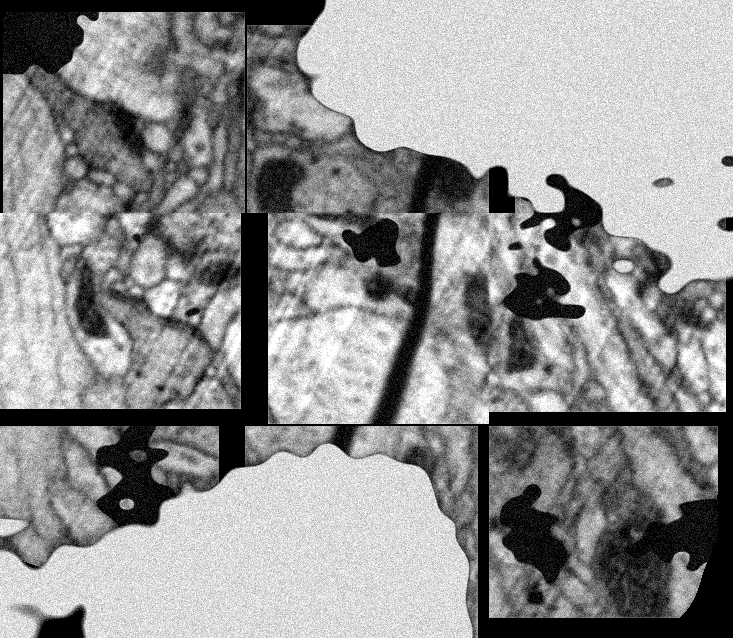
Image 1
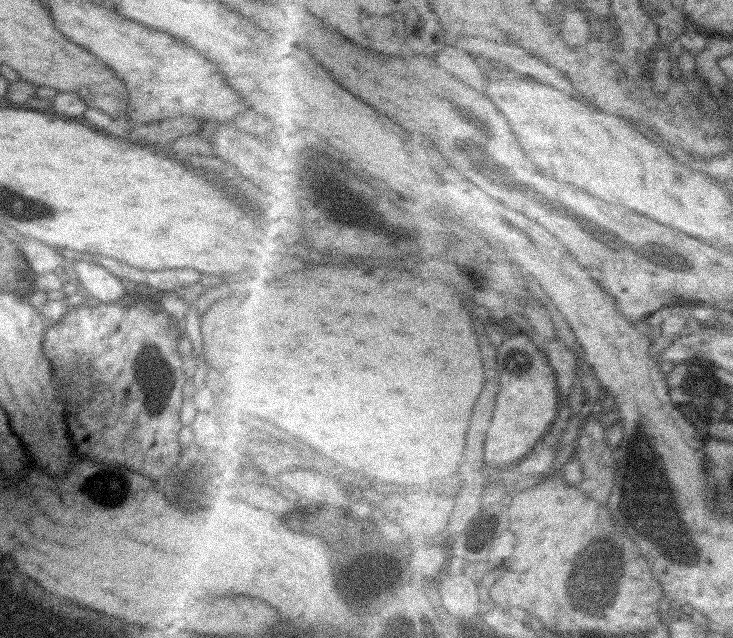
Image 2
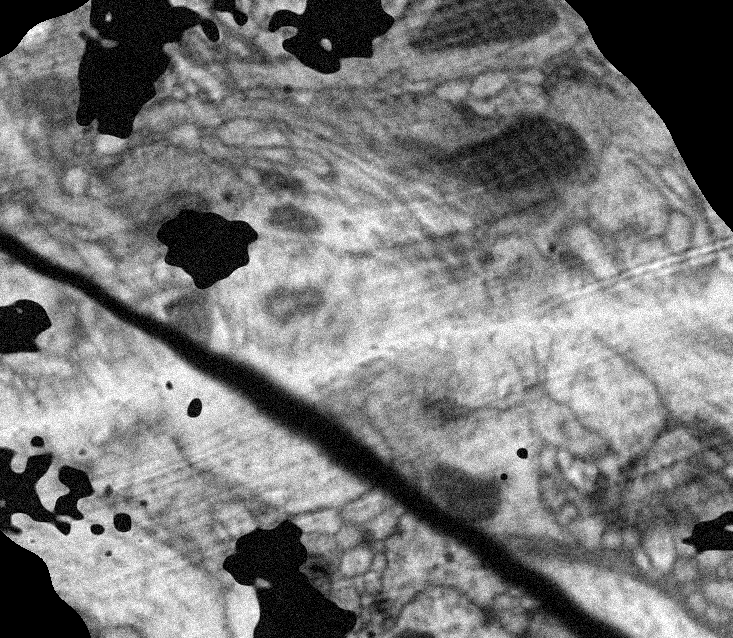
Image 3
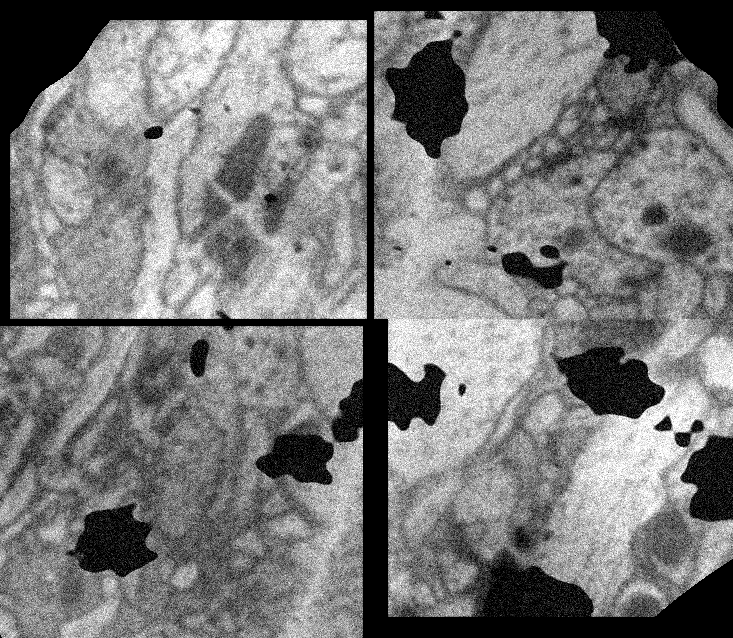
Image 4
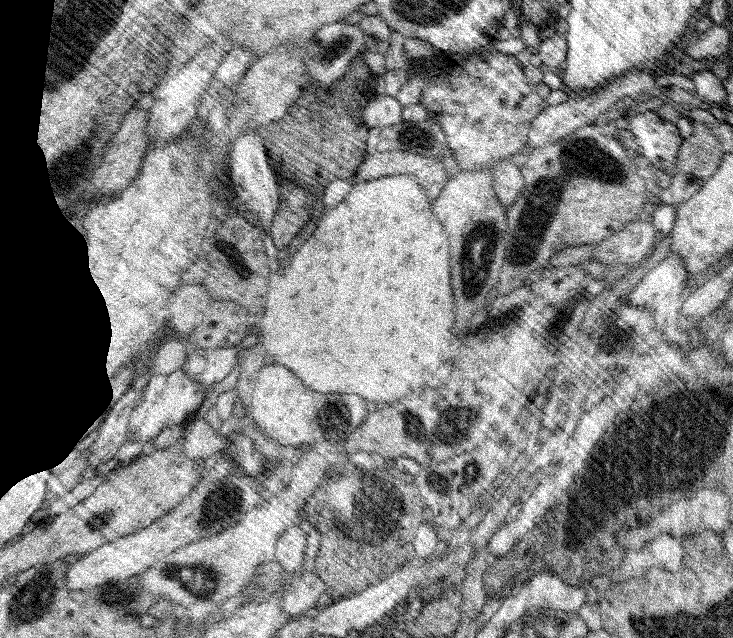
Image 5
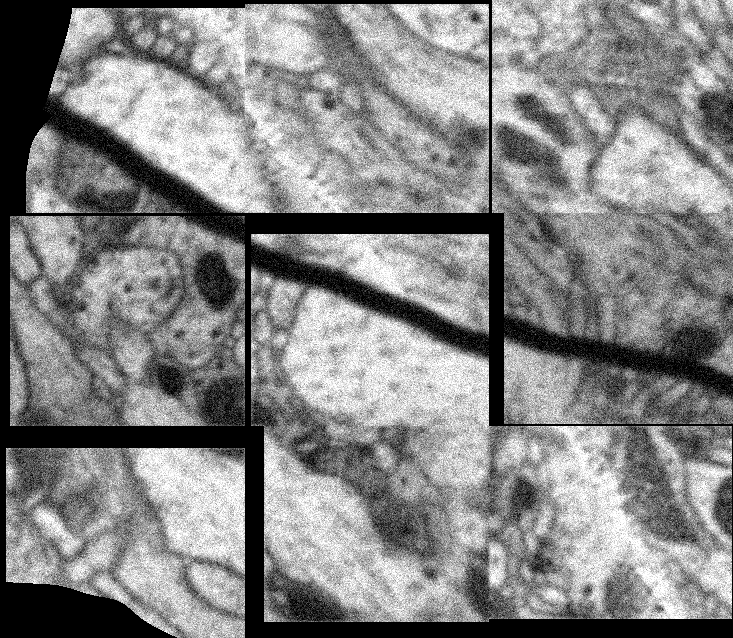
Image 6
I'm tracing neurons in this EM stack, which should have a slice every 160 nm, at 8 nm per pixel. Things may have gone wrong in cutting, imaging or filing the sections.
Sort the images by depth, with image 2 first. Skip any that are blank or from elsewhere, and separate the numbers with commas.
2, 6, 4, 3, 5, 1

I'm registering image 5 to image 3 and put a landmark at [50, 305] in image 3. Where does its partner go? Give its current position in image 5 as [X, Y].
[196, 466]

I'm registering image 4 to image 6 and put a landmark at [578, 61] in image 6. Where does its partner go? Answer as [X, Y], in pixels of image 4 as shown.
[121, 180]

